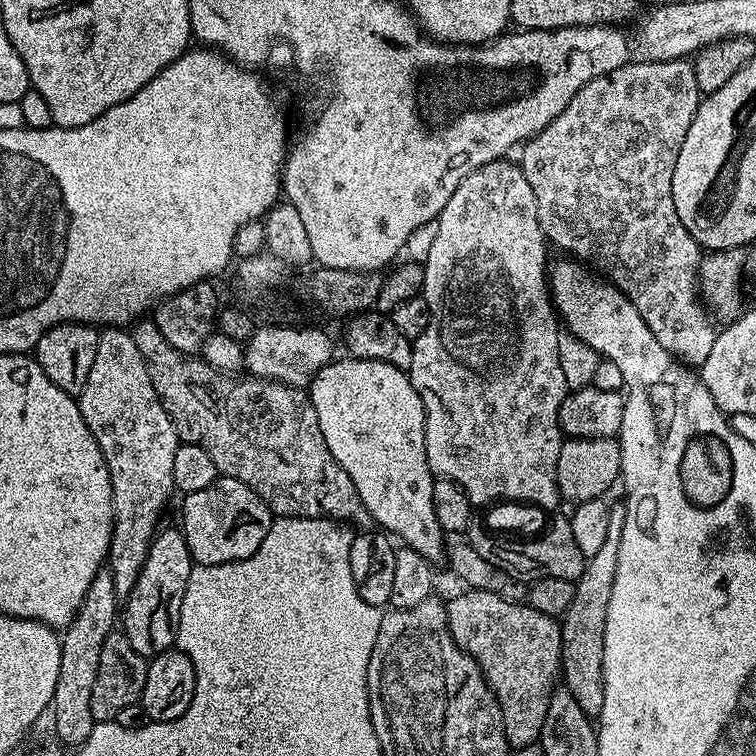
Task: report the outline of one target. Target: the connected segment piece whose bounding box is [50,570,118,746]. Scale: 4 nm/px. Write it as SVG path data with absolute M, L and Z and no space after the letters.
M101 570L90 582L80 609L60 636L62 666L58 666L58 686L54 686L50 717L52 716L52 724L56 727L56 736L61 740L61 745L79 746L86 742L86 738L90 738L94 723L90 710L90 693L94 691L94 678L98 678L98 654L102 654L102 642L106 642L117 624L118 597L114 590L114 580L111 572Z

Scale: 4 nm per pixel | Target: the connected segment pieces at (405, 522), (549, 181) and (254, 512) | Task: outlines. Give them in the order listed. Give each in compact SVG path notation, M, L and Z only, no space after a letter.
M349 356L343 359L335 359L331 364L320 368L308 387L326 446L334 455L335 461L350 475L369 517L374 522L376 520L379 523L377 525L389 535L398 536L405 547L422 554L429 563L441 563L446 556L446 536L438 525L434 511L435 477L426 458L425 408L421 396L401 368L377 360Z
M691 59L683 60L641 60L639 62L629 62L618 66L618 70L610 70L610 74L596 76L554 118L554 122L547 124L538 135L523 145L524 153L518 157L520 169L526 174L526 182L530 182L530 190L534 190L534 202L538 202L538 222L544 231L544 239L549 245L561 248L561 253L591 266L599 275L610 281L615 288L642 314L642 322L650 326L650 334L666 346L670 355L677 360L689 365L699 366L706 362L706 357L710 355L710 349L714 346L714 338L717 329L714 325L713 317L707 307L702 303L702 293L698 287L698 277L700 275L700 262L702 259L702 249L700 243L682 226L682 218L678 218L678 210L674 210L674 162L678 162L678 150L682 150L682 142L686 139L686 130L690 130L690 122L694 122L694 114L698 110L702 93L696 81L696 69Z
M217 475L210 486L187 493L183 500L178 524L196 564L225 564L250 558L262 546L262 538L266 538L274 519L250 486L229 476Z

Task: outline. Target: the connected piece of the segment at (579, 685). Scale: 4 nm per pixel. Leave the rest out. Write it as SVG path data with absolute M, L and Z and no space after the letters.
M613 503L609 510L609 529L606 542L598 552L587 557L584 573L575 581L576 593L570 610L562 617L562 684L582 706L589 718L599 717L604 705L604 679L602 678L602 654L606 638L606 609L610 607L610 590L614 590L614 574L618 570L618 546L622 542L622 526L626 526L626 510L623 503Z

